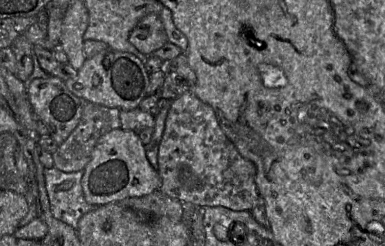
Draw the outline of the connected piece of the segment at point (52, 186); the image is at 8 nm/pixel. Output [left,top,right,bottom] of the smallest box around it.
[44,168,101,230]

